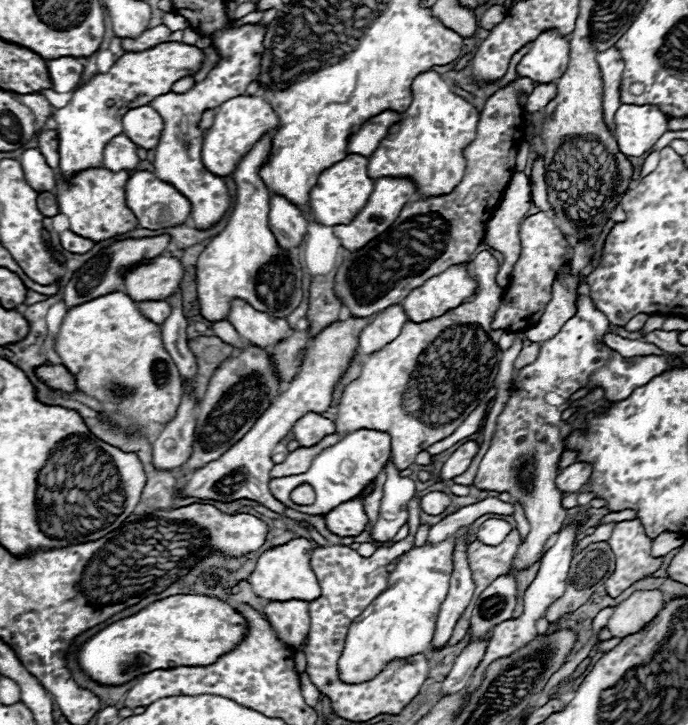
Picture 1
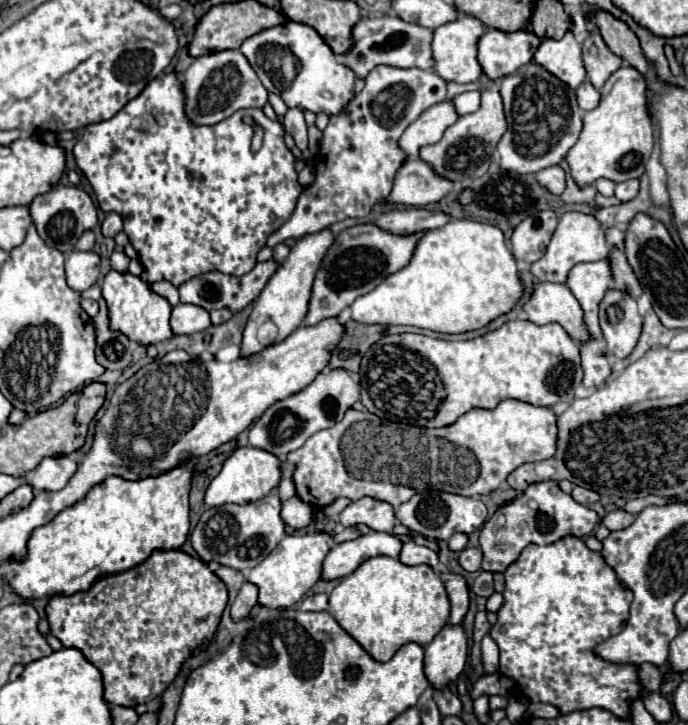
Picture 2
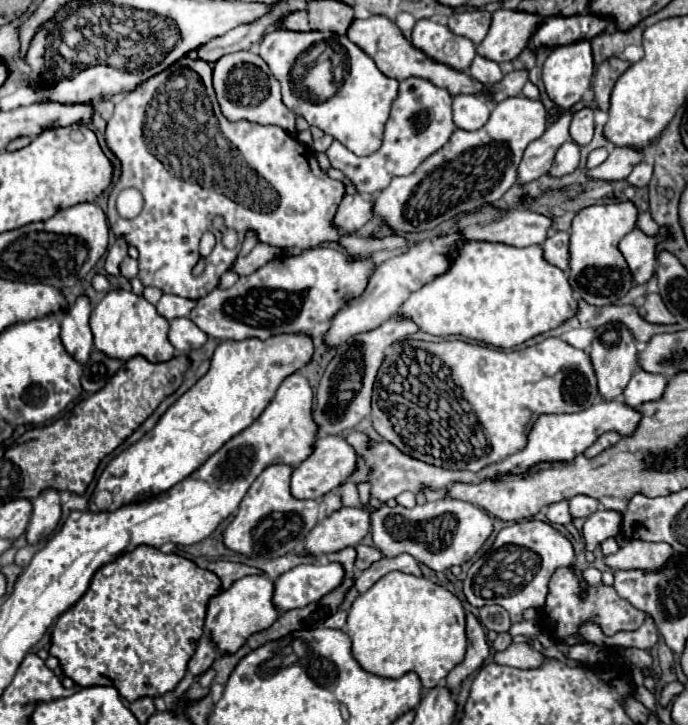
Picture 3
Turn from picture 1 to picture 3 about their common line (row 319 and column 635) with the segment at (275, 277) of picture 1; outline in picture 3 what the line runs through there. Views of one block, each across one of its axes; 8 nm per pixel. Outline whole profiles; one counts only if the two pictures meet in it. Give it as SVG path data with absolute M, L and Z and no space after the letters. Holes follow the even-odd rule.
M630 200L606 206L588 206L576 214L570 234L570 284L576 298L594 306L606 306L624 298L634 288L632 272L626 268L622 252L618 252L618 242L636 228L636 220L638 208Z

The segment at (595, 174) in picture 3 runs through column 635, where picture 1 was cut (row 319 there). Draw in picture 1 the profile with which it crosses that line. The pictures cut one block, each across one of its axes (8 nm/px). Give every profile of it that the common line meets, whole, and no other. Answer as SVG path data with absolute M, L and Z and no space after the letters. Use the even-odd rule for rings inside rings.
M158 300L158 302L138 302L138 306L140 306L140 312L148 320L156 322L158 326L162 326L164 324L164 318L168 318L168 314L172 312L172 308L170 308L170 304L166 300Z

